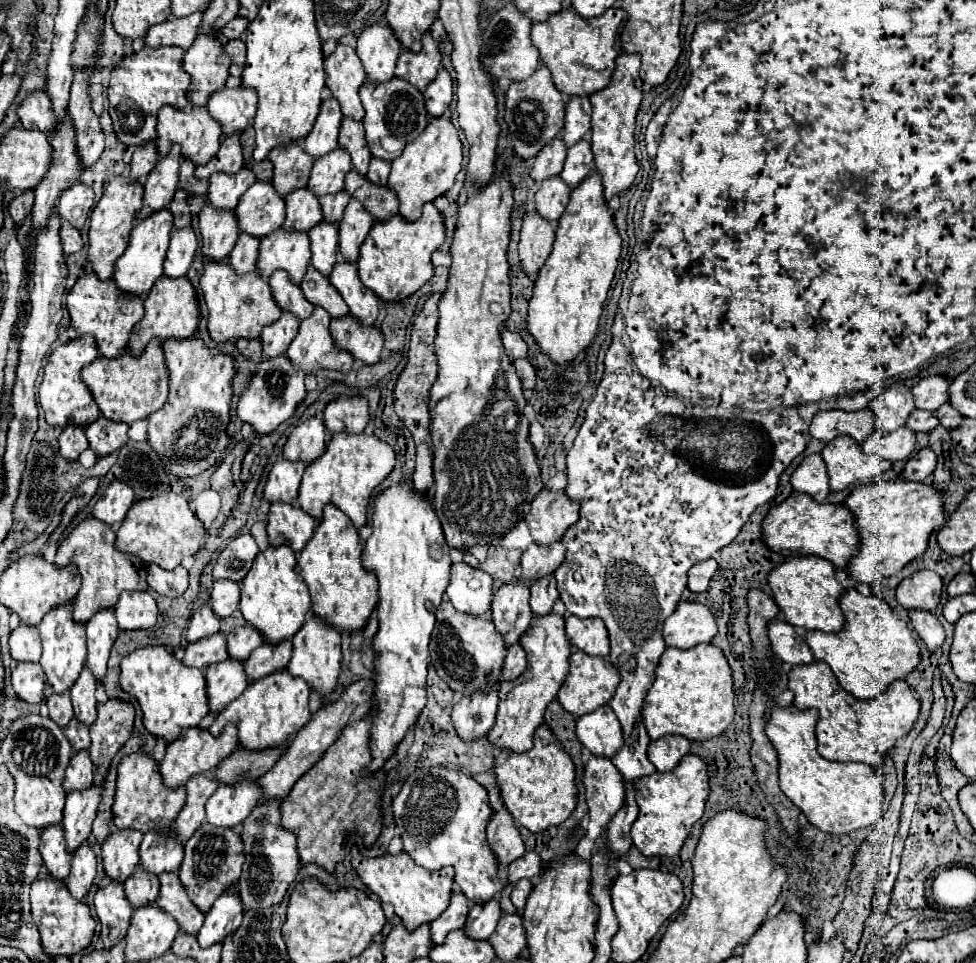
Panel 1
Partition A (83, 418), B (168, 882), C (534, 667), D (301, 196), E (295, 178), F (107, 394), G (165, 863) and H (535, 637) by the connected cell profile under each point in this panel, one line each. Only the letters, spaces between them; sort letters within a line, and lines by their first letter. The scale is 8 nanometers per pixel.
A
B
C H
D
E
F
G

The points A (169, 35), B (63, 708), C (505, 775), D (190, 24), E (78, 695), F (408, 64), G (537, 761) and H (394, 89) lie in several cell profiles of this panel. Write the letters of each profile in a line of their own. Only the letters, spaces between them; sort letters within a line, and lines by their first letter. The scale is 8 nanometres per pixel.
A D
B
C G
E
F
H

